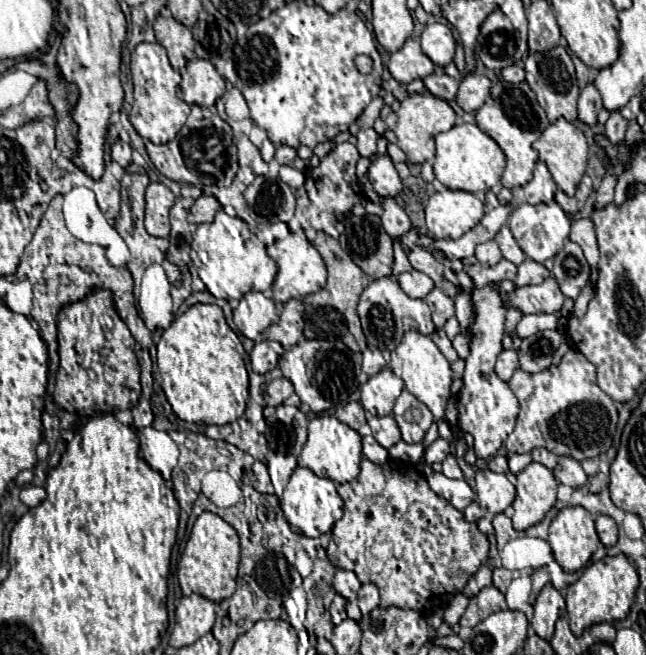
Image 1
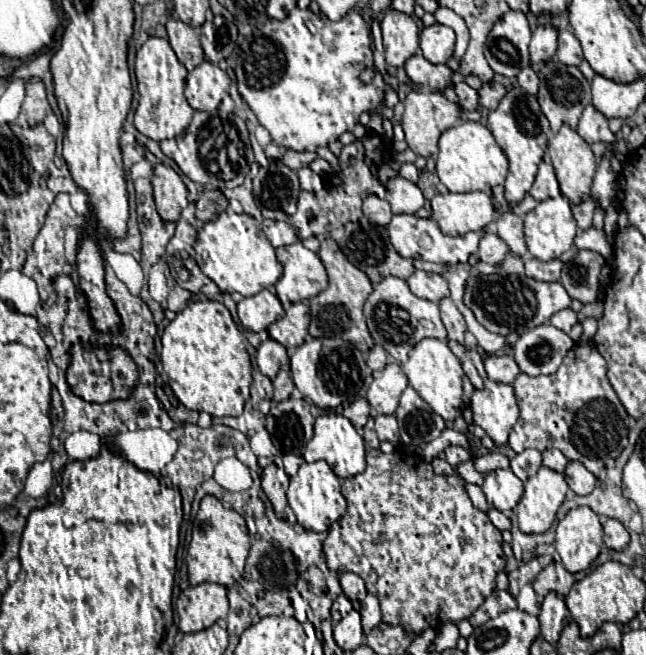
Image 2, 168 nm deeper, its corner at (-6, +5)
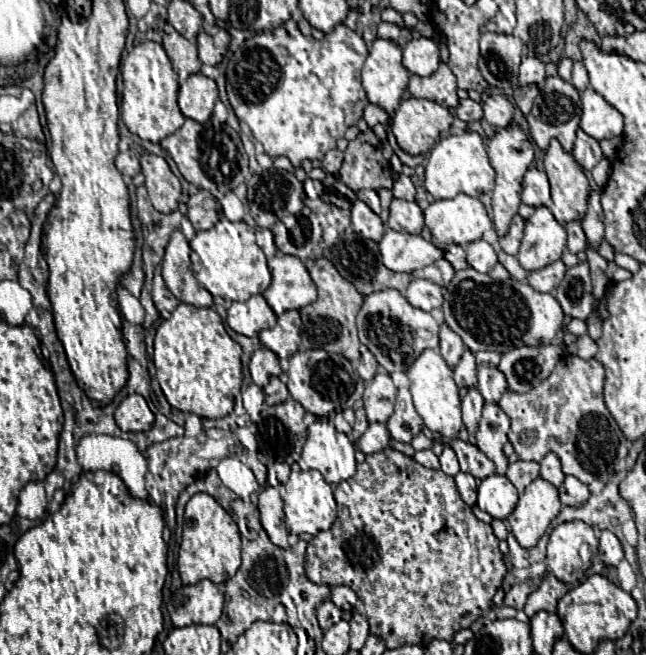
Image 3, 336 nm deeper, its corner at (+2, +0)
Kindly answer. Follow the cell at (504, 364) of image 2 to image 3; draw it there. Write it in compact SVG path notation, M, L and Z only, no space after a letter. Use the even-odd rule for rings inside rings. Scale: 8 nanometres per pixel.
M482 365L482 367L478 367L478 385L476 387L482 393L486 403L498 403L498 399L506 391L506 377L496 367Z

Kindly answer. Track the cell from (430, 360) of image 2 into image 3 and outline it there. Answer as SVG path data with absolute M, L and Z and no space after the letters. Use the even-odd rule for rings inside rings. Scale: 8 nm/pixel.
M434 349L422 351L422 355L408 367L406 375L410 379L410 393L414 399L414 407L422 417L424 425L434 433L440 433L444 439L454 439L458 431L464 427L460 417L460 393L452 379L452 369L446 365L442 355Z

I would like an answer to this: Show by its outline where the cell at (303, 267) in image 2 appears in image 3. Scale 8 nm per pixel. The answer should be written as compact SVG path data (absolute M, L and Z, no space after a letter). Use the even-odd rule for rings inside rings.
M276 255L268 261L268 267L272 273L272 283L264 297L276 315L290 309L302 309L316 299L316 287L298 257Z

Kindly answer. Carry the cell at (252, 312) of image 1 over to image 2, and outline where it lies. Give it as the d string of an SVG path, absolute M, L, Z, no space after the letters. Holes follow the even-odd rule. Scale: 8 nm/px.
M262 290L238 302L238 318L242 326L250 332L266 330L272 322L282 318L282 314L284 314L284 308L278 296L272 294L270 290Z

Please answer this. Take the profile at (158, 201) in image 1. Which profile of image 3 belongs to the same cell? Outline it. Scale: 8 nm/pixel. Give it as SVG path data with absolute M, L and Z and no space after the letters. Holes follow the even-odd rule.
M144 153L140 157L142 173L146 177L146 189L152 205L160 213L170 213L178 209L178 197L180 197L180 179L170 171L164 157Z

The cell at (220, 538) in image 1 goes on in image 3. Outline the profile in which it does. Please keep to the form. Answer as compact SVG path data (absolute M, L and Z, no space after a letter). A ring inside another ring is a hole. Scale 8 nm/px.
M196 493L190 497L184 509L182 543L178 551L178 571L184 585L194 585L202 579L214 583L226 583L240 567L240 531L236 521L222 505L206 493Z

